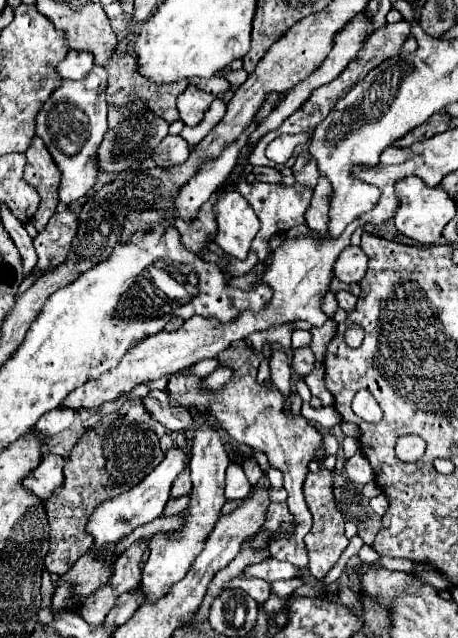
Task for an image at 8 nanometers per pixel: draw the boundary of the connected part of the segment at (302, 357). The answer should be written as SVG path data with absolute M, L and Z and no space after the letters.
M310 347L294 349L294 353L292 353L292 369L300 377L304 377L304 375L308 375L312 371L312 367L314 367L314 355L312 355Z

